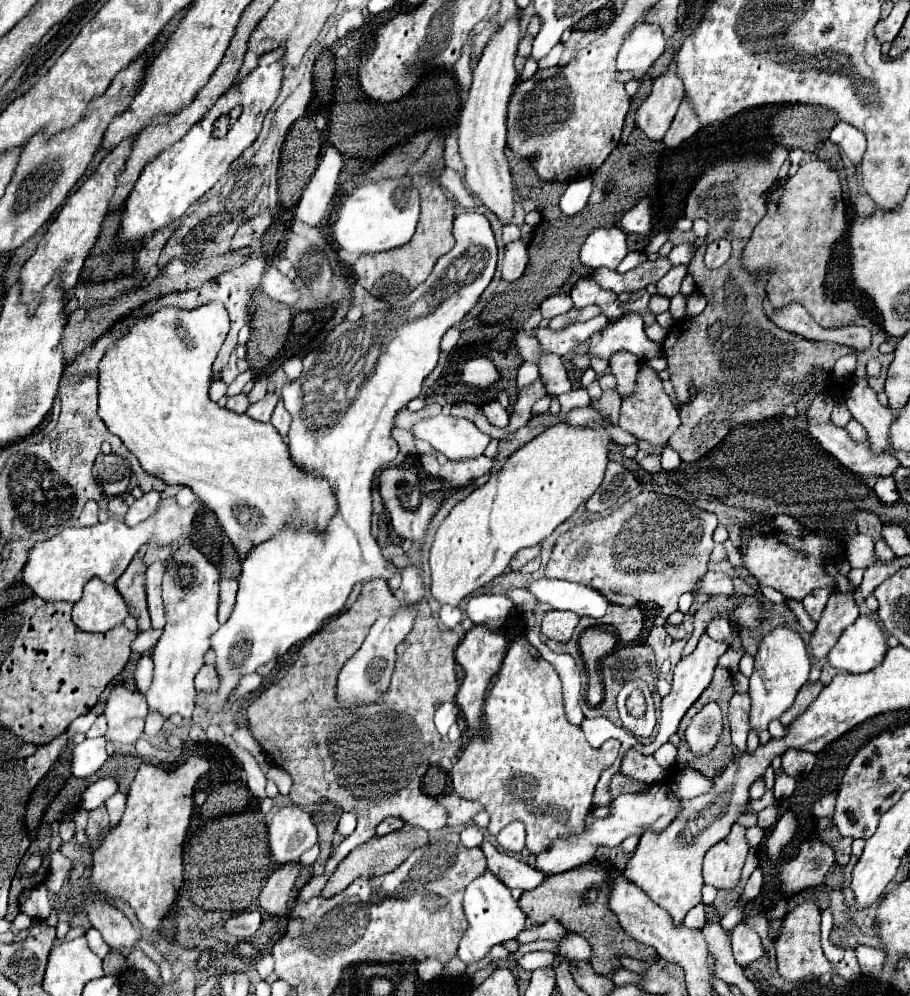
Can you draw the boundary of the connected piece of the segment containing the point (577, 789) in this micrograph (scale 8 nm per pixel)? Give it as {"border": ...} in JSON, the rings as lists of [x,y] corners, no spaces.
{"border":[[[526,636],[516,638],[502,662],[496,682],[486,698],[484,706],[486,734],[474,736],[458,762],[454,764],[450,778],[458,796],[480,802],[490,814],[490,834],[498,834],[512,820],[526,824],[526,848],[532,854],[546,850],[558,836],[576,834],[584,830],[584,818],[592,808],[592,794],[600,772],[608,768],[620,750],[618,740],[608,740],[600,748],[592,748],[580,726],[568,722],[562,704],[562,684],[554,668],[540,656],[540,652],[528,642]]]}

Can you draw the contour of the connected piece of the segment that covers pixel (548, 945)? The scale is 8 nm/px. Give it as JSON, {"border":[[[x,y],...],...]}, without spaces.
{"border":[[[538,940],[535,942],[531,942],[525,945],[521,945],[520,948],[516,952],[512,953],[511,960],[517,961],[521,956],[525,953],[532,951],[549,951],[553,954],[557,952],[557,948],[555,947],[555,942],[551,940]]]}

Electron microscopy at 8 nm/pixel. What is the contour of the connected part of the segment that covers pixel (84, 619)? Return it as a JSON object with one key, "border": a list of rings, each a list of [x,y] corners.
{"border":[[[98,578],[86,582],[82,598],[72,608],[72,622],[84,632],[106,632],[122,624],[126,616],[128,608],[116,586]]]}

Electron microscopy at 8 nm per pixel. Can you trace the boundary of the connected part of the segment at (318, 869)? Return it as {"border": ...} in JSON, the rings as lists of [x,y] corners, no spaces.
{"border":[[[324,802],[312,812],[312,820],[318,828],[318,844],[320,844],[320,856],[314,864],[314,876],[320,876],[324,872],[324,864],[330,858],[332,840],[334,840],[334,832],[340,816],[342,816],[342,808],[334,802]]]}

